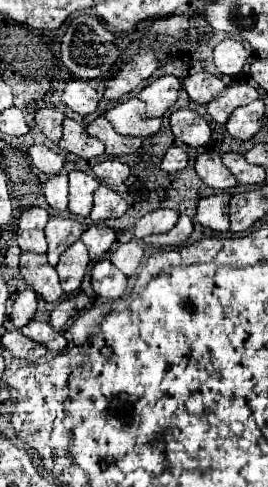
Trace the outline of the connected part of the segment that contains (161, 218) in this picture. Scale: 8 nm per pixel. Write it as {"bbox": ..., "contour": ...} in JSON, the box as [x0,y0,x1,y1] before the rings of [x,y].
{"bbox":[134,209,178,239],"contour":[[[156,209],[152,213],[146,213],[134,227],[136,237],[144,239],[152,233],[166,233],[170,231],[178,221],[178,211],[176,209]]]}

